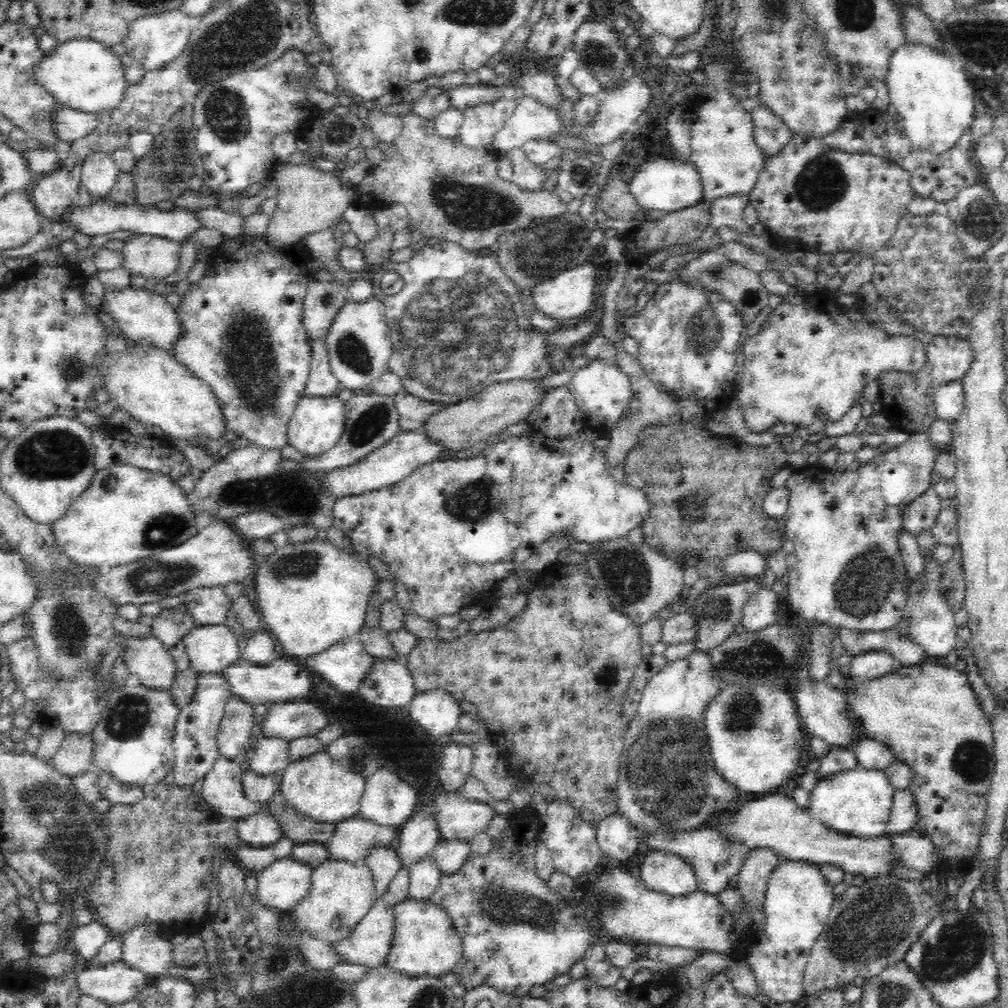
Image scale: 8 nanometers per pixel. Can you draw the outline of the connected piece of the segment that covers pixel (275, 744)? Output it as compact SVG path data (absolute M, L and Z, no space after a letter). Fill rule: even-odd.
M258 737L258 744L254 750L254 756L250 758L245 766L252 769L256 774L272 776L276 770L280 770L280 764L286 756L286 741L284 740L262 740Z

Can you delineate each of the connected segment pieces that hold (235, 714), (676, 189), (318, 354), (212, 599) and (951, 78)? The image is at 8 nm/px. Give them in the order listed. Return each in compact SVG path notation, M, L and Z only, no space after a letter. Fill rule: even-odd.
M230 697L216 726L214 746L218 754L232 759L247 746L251 736L253 705Z
M658 156L644 158L636 164L634 174L627 183L628 191L640 208L674 210L694 205L702 196L700 175L686 158Z
M323 339L310 341L308 374L302 386L303 397L330 397L337 391L336 379L330 373Z
M221 585L188 588L178 597L192 624L198 626L224 622L228 608L232 605L232 600Z
M904 40L900 46L892 48L893 52L888 58L887 72L883 81L888 91L889 102L894 104L897 113L903 119L907 135L916 148L940 153L948 150L962 135L962 132L971 124L978 110L974 103L972 86L964 70L942 48L922 44L917 40Z

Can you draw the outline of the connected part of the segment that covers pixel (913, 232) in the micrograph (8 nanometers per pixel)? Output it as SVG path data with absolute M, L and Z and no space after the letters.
M938 208L928 213L915 214L906 212L898 219L896 228L888 234L884 244L879 247L874 258L872 284L876 286L879 296L891 301L898 317L912 324L912 328L940 335L962 335L971 330L975 318L987 311L991 296L987 296L990 283L986 278L990 266L986 254L976 255L967 250L967 244L960 238L959 221L947 216L945 208Z

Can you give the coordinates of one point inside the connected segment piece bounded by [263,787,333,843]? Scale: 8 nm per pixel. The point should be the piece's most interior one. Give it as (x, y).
(299, 828)

